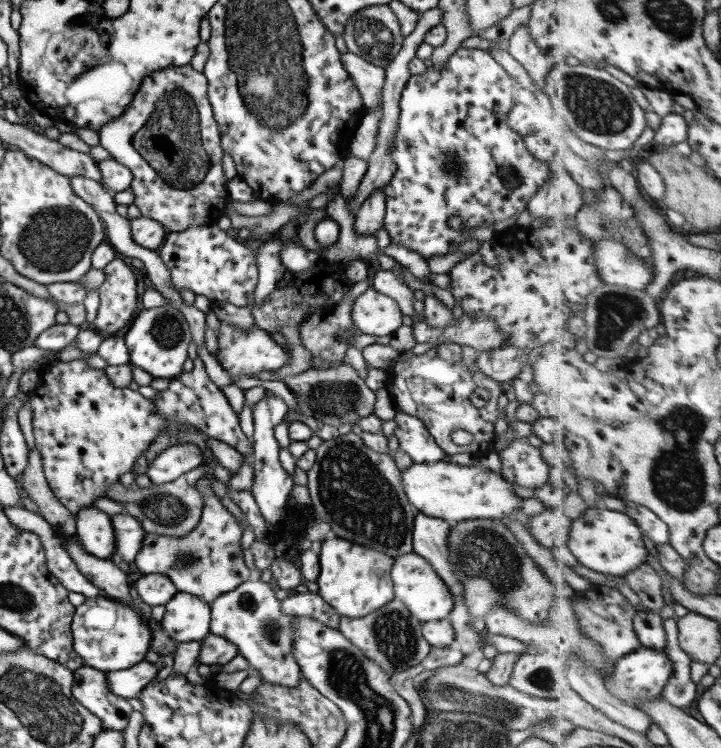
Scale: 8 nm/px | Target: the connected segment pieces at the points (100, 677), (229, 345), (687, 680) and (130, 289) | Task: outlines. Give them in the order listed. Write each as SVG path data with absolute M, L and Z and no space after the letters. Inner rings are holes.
M84 665L72 672L71 696L75 701L99 718L102 730L122 731L132 709L125 698L109 692L105 674Z
M218 320L219 335L217 338L216 354L213 356L222 368L229 374L231 382L242 376L257 377L259 371L276 371L289 362L289 351L281 344L272 340L269 333L256 328L255 324L249 331L235 329Z
M678 618L665 620L667 630L667 654L673 662L673 675L669 678L662 696L679 708L687 708L697 698L697 684L691 680L691 662L693 658L681 648L679 642Z
M113 258L102 268L105 280L98 288L98 308L93 329L113 336L128 326L137 308L135 270Z

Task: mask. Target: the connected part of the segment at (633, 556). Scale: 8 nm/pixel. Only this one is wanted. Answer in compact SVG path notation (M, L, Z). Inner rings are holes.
M594 506L573 521L563 560L573 562L580 569L586 567L606 576L625 577L645 564L647 553L641 528L635 519L626 512Z

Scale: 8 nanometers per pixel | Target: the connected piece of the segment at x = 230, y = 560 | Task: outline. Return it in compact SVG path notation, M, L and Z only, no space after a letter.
M205 472L194 483L197 492L201 494L203 505L199 521L190 532L180 538L145 533L133 561L140 576L151 574L165 576L173 583L176 592L185 592L207 604L220 595L234 590L252 576L242 558L240 546L242 528L213 493L211 484L215 481L213 474Z

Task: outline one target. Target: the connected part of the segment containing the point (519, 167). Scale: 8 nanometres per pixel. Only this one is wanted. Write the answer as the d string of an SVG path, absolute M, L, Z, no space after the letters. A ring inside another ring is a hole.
M457 48L438 70L433 70L431 67L419 75L410 76L407 83L402 87L398 104L398 118L393 136L393 147L391 147L391 160L395 162L395 171L391 175L391 179L382 187L384 195L384 218L382 227L389 236L390 242L393 244L401 244L407 250L417 252L421 258L426 261L433 256L443 256L455 252L455 248L465 242L470 235L471 230L477 228L491 228L495 222L507 220L511 216L517 216L519 212L525 210L527 202L531 199L535 192L540 190L541 184L547 182L551 178L552 167L549 162L536 159L526 149L526 146L521 136L518 136L513 130L506 126L506 115L513 105L511 100L511 89L515 85L514 80L509 77L506 72L491 58L489 52L479 50L477 48L468 50L467 48ZM450 216L459 216L462 220L465 229L461 231L453 230L446 224L446 219Z

